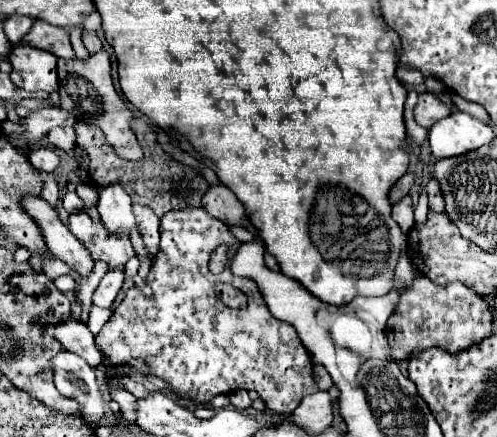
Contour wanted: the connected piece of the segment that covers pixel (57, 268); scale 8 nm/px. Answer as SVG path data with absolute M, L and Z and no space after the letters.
M49 254L49 264L45 264L45 272L47 272L51 278L57 278L57 276L61 276L61 274L71 274L73 278L77 278L77 274L75 274L65 262L53 258L51 254Z

